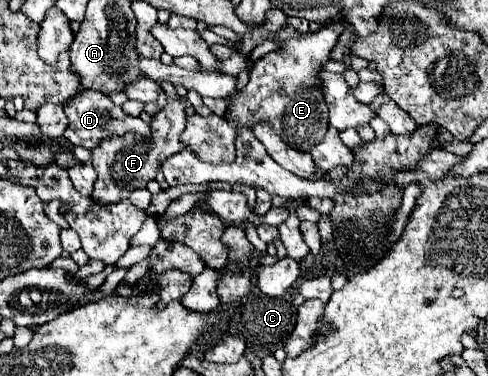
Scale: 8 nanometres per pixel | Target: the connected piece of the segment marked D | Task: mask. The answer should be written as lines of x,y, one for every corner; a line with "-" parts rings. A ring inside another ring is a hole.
82,91
76,97
72,97
66,107
64,113
68,117
68,127
64,131
64,137
72,143
72,145
82,145
88,149
94,149
100,145
100,141
106,135
124,135
128,131
138,131
140,135
148,137
150,135
150,125
144,123
140,117
130,117
122,111
122,107
114,105
104,93
98,91

